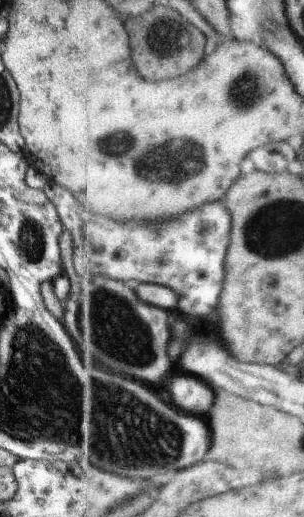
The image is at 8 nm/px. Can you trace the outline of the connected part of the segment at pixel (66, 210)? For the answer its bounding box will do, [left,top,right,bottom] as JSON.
[43,182,234,318]

